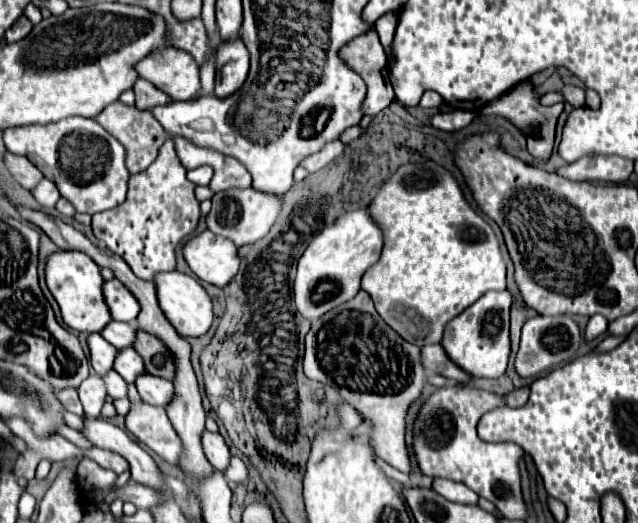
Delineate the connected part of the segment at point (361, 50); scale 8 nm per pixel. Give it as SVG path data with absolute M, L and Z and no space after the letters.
M368 30L368 34L356 36L340 50L340 58L366 82L368 92L364 106L360 106L362 114L376 116L378 112L388 108L388 104L394 100L394 90L388 82L388 58L378 40L378 34L374 30Z

